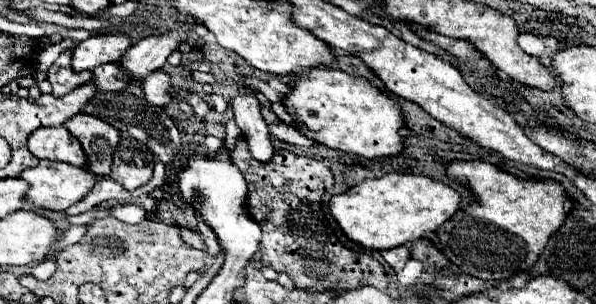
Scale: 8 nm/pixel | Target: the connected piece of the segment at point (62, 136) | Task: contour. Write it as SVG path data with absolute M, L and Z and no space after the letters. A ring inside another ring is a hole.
M43 127L29 135L27 139L29 151L37 159L49 159L49 161L63 161L77 167L85 165L85 153L81 151L81 145L69 131L61 127Z

